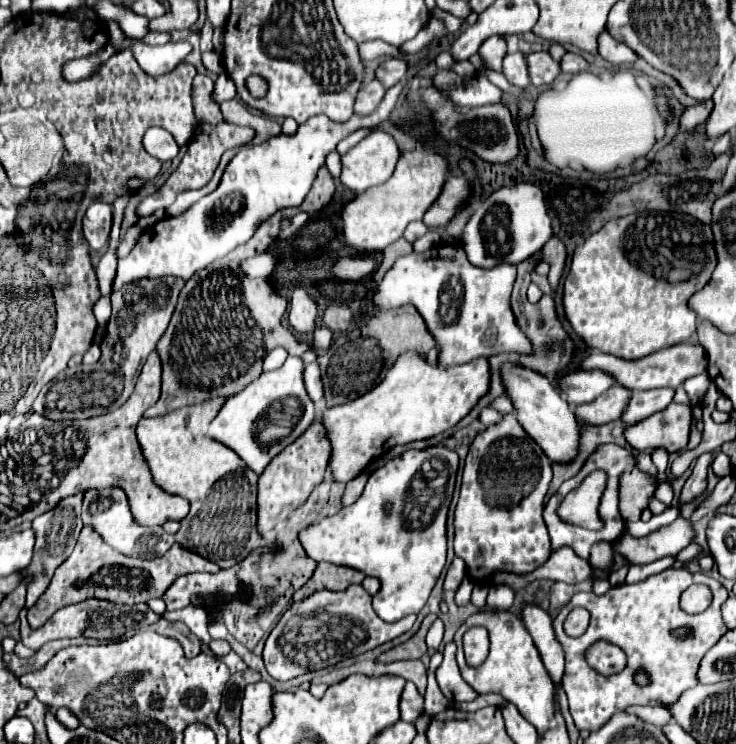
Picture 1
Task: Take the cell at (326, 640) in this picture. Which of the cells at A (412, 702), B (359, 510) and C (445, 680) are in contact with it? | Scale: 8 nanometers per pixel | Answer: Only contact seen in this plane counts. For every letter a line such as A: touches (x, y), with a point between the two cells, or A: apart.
A: apart
B: touches (383, 619)
C: apart

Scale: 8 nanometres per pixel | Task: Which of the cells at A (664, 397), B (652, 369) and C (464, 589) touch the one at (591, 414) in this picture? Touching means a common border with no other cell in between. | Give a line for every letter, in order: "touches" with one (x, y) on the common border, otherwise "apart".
A: touches (625, 405)
B: touches (623, 387)
C: apart

